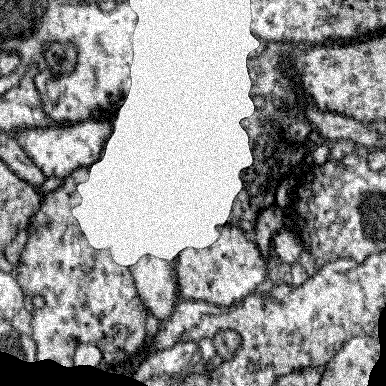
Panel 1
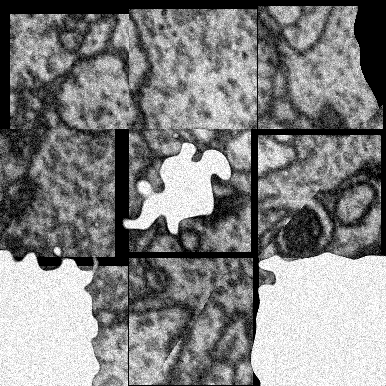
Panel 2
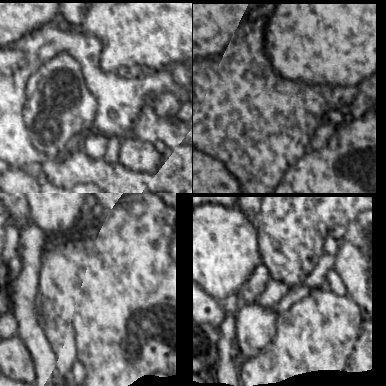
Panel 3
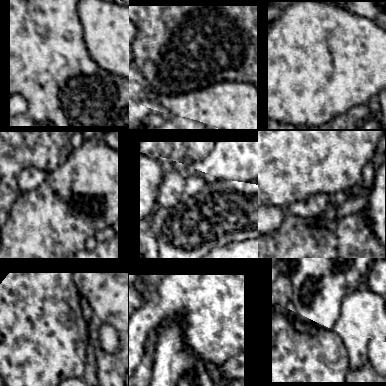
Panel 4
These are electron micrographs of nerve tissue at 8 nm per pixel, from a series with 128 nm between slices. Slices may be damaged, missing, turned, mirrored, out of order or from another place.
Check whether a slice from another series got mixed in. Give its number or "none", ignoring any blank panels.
none

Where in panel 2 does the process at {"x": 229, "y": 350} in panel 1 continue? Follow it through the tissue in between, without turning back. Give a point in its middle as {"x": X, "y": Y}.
{"x": 70, "y": 40}

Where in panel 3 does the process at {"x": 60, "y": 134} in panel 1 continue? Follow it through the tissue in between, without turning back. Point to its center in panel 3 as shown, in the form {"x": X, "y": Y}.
{"x": 56, "y": 209}

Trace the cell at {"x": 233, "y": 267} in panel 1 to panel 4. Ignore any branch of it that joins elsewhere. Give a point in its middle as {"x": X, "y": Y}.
{"x": 123, "y": 39}

